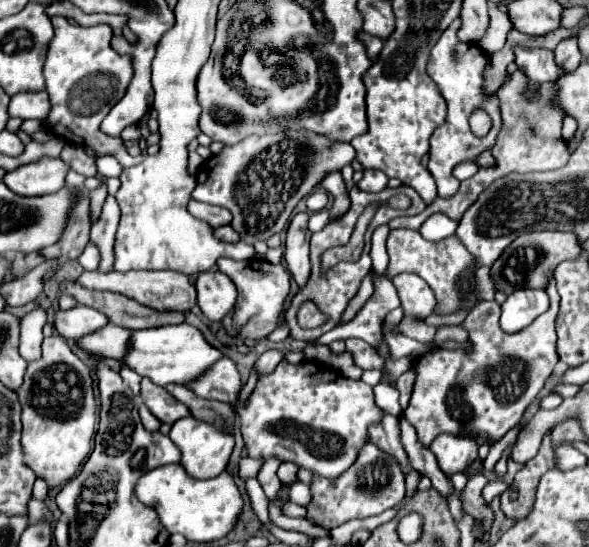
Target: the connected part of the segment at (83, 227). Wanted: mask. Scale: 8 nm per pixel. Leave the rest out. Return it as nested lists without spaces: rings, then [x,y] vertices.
[[[83,194],[77,202],[77,206],[71,212],[69,224],[61,236],[61,240],[53,246],[43,248],[41,252],[45,254],[45,258],[53,260],[53,258],[77,258],[83,248],[89,242],[89,230],[91,230],[91,222],[89,222],[89,198]]]

